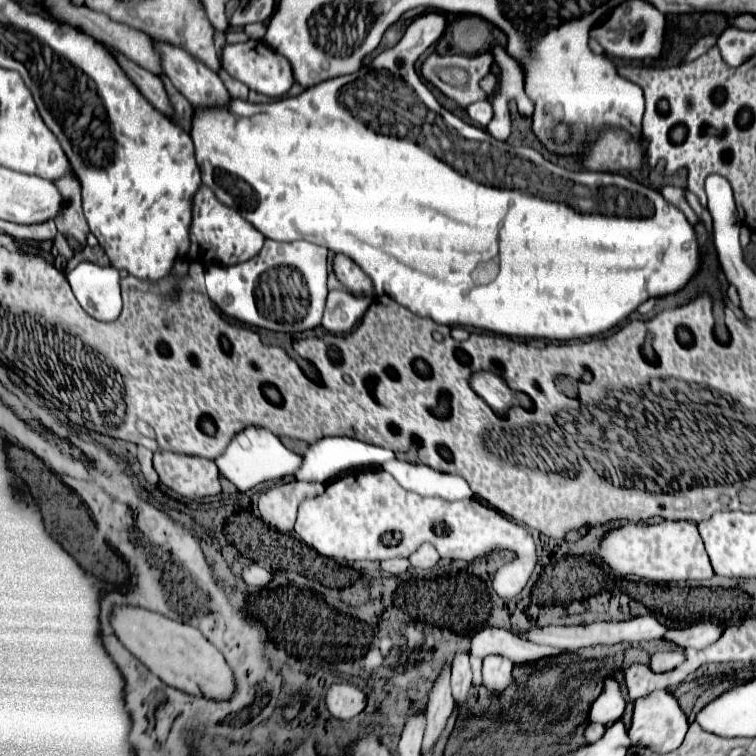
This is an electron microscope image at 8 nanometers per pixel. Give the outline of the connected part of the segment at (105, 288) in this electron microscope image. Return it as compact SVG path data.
M81 261L77 269L69 273L69 281L77 301L97 321L115 321L121 315L117 269L99 267L89 261Z

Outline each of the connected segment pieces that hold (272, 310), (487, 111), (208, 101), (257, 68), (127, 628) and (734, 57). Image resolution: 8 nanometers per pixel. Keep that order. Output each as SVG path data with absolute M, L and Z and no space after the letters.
M267 239L263 249L245 263L229 267L217 263L207 265L207 295L227 317L239 319L253 327L281 333L307 331L321 325L327 299L327 257L329 251L325 247L309 241L277 243Z
M477 101L477 103L469 105L469 107L467 107L467 113L469 113L469 117L471 117L475 123L479 123L481 127L487 127L489 121L493 119L493 107L491 107L489 101Z
M155 41L153 45L161 57L161 69L163 73L171 79L171 83L187 97L187 101L193 107L209 107L209 105L225 105L229 101L229 93L225 89L225 85L221 83L219 75L215 71L211 71L205 63L201 63L197 57L191 57L191 53L187 53L183 47L175 47L171 43L163 43L163 41Z
M245 41L245 43L235 43L235 45L227 45L225 49L223 49L223 69L231 75L231 77L235 77L235 79L239 79L241 83L245 83L249 89L253 89L253 91L257 91L257 93L263 93L263 95L267 95L267 97L283 97L289 89L291 89L291 85L295 83L295 79L293 79L293 69L291 69L291 63L283 57L283 55L279 55L279 53L275 53L275 51L271 51L271 47L265 43L265 41Z
M117 605L111 611L111 627L117 639L155 673L161 681L185 693L209 699L225 699L233 693L233 673L223 655L201 635L199 629L173 621L145 607Z
M727 29L719 41L717 41L719 49L721 49L721 55L723 55L723 61L729 65L729 67L739 67L743 65L747 59L747 45L743 45L743 31L733 31L733 29Z

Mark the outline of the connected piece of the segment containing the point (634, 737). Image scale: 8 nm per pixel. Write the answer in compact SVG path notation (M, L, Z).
M651 691L649 695L633 701L633 719L627 733L631 745L641 745L641 747L655 749L659 753L669 753L683 743L687 727L689 727L687 717L681 711L677 699L669 691Z

